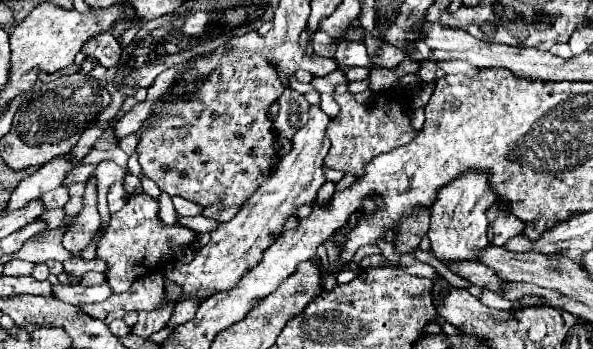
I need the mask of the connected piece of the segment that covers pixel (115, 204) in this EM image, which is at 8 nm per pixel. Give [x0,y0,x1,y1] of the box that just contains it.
[108,180,128,214]

